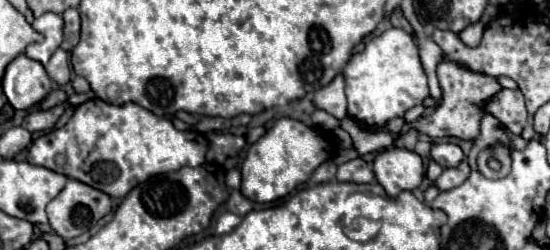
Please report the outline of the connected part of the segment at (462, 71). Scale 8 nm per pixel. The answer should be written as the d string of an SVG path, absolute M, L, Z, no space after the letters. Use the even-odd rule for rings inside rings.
M442 59L436 67L436 73L438 73L440 89L442 89L440 107L434 109L428 117L420 117L414 123L404 125L402 133L406 133L408 129L416 129L434 139L436 137L458 137L458 139L476 141L476 135L480 135L480 119L486 115L484 103L488 103L488 99L492 99L492 95L496 95L496 91L502 91L502 85L498 83L496 77L480 75L478 71L452 63L450 59Z

